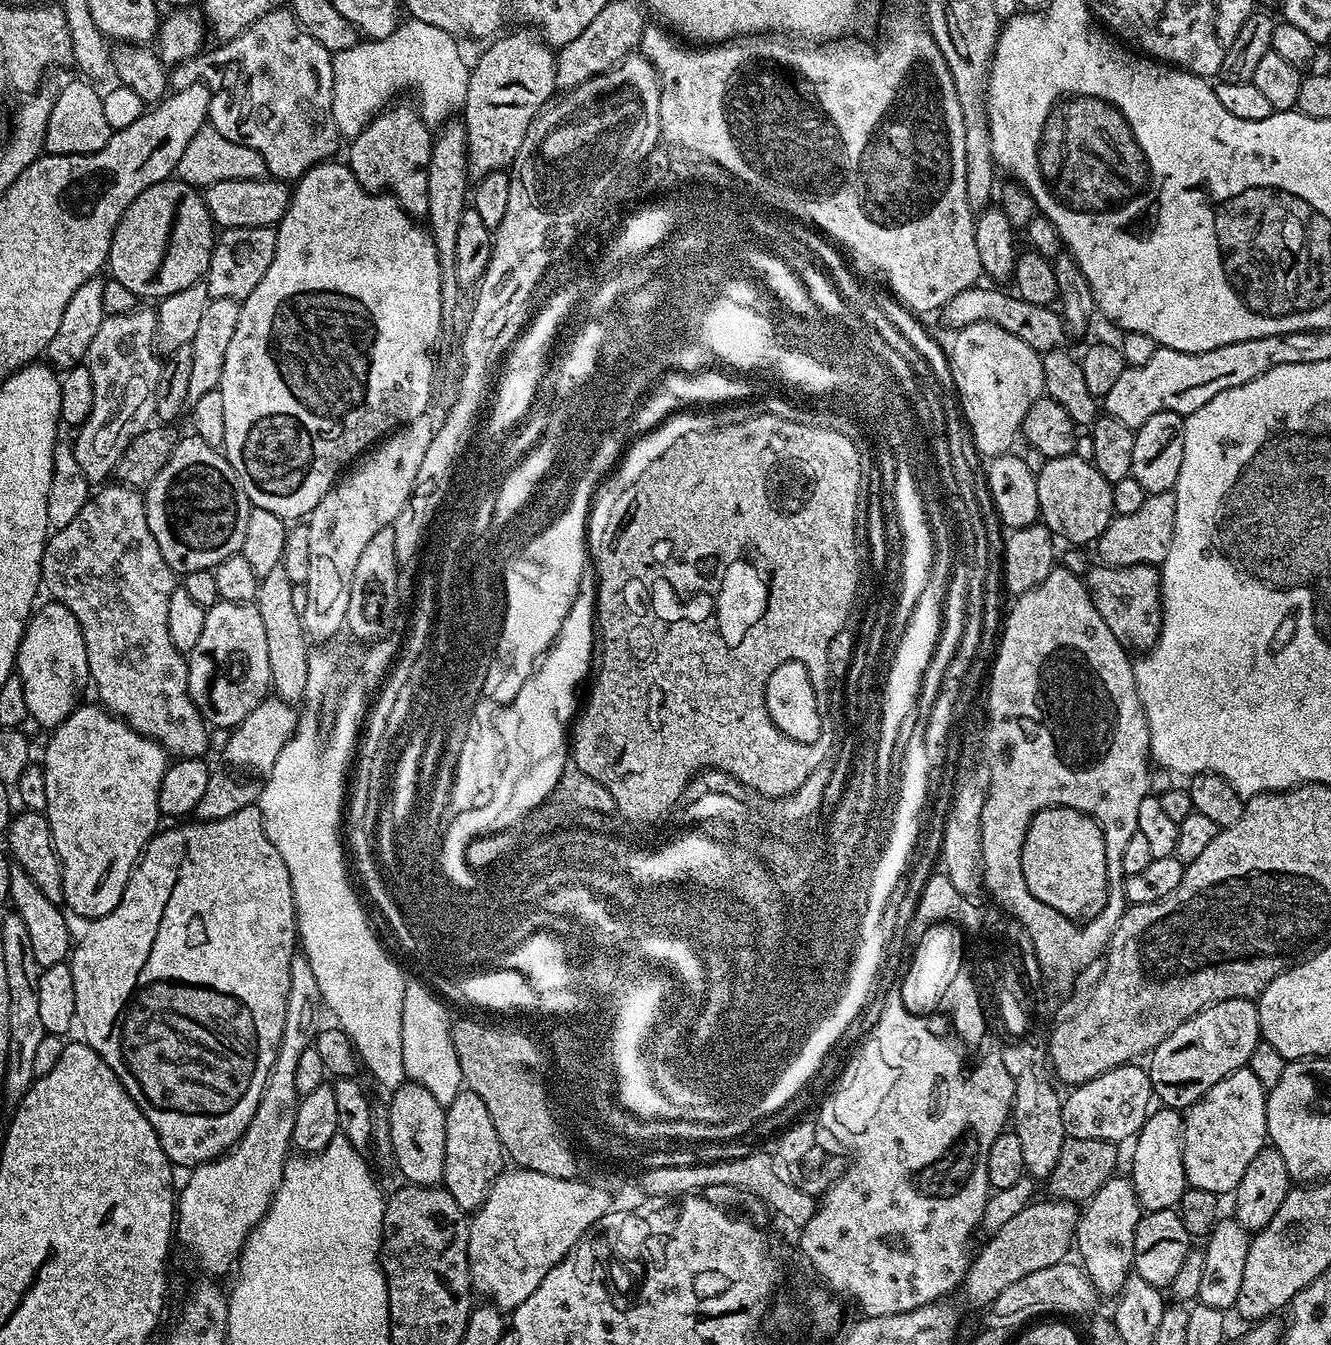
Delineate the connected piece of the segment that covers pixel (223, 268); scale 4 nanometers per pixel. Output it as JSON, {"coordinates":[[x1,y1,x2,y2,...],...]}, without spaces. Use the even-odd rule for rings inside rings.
{"coordinates":[[246,226,245,228,225,228,216,237,216,246,212,251,210,266,206,283,209,297,230,298,243,302,266,278,266,270,270,270,270,262,274,262,276,249,275,227,263,228,262,226]]}

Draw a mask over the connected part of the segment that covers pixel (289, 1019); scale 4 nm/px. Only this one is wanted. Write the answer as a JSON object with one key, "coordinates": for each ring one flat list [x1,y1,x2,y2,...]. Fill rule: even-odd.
{"coordinates":[[297,954,293,956,290,964,290,994,286,1002,286,1022,282,1026,280,1048,276,1052,274,1066,268,1075,268,1081,254,1112,254,1118,246,1126,240,1140,223,1156,217,1156,215,1160,207,1160,204,1164,195,1165,189,1171,192,1173,189,1174,184,1189,178,1192,174,1217,175,1239,178,1244,180,1240,181,1246,192,1255,193,1262,204,1271,201,1273,207,1274,209,1277,220,1278,216,1276,224,1276,228,1271,229,1275,237,1267,240,1251,244,1248,244,1240,255,1228,256,1223,268,1213,268,1207,272,1205,272,1194,280,1186,280,1178,284,1173,284,1161,289,1155,292,1144,292,1131,298,1103,294,1073,302,1050,313,1047,318,1031,316,1011,321,1011,321,1008,322,1001,318,981,314,978,314,970,310,970,310,962,303,954]]}

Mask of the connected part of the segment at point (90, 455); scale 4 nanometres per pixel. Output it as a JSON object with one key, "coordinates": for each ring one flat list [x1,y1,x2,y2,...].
{"coordinates":[[137,306,131,312,120,312,116,316,105,315,102,326,98,326,98,334,94,334,94,342,90,342,86,363,94,382,94,406,90,410,90,418,79,425,77,432,80,433,72,444,74,458,78,458,78,467,82,469,82,474,86,474,89,485,103,485,115,473,118,458,122,458,122,450,126,450,135,436,142,434,153,423,156,415,156,387,162,367,154,343,155,335,155,311,151,307]]}

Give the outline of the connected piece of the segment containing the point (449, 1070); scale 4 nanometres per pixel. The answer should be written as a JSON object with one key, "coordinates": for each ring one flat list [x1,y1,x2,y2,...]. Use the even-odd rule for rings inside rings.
{"coordinates":[[409,979,402,994,402,1066,411,1083,421,1084,442,1105,447,1105,462,1090,464,1075,452,1041,453,1017,448,1017,449,1005,431,987,416,979]]}

